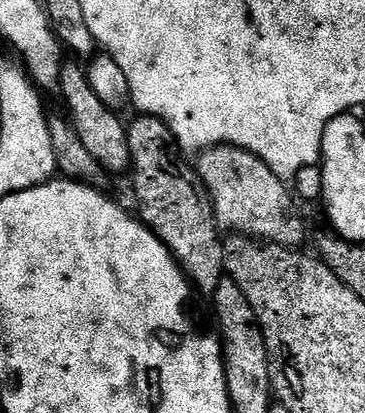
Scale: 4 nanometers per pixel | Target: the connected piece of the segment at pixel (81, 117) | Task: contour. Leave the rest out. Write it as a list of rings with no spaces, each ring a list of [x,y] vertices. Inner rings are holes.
[[[62,65],[61,80],[59,83],[59,95],[65,101],[67,117],[72,122],[79,140],[83,140],[83,145],[103,169],[108,170],[110,175],[117,176],[130,169],[131,152],[127,148],[127,126],[120,122],[118,115],[109,110],[103,101],[99,100],[95,91],[88,82],[88,76],[84,69],[77,66]]]

